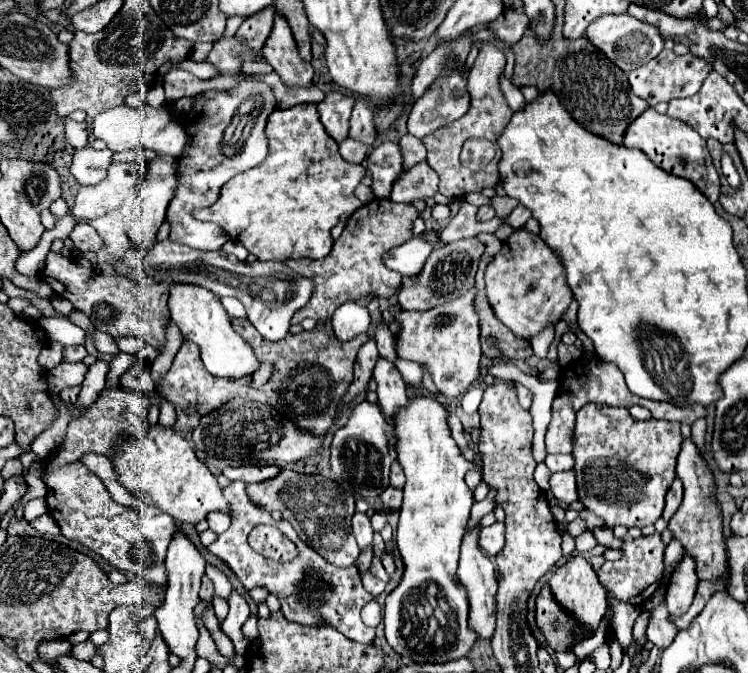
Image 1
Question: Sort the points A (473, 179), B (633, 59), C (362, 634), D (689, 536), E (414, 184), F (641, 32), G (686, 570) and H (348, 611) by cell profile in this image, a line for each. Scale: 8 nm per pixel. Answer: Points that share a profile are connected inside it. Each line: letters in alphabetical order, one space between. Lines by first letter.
A
B F
C H
D
E
G

